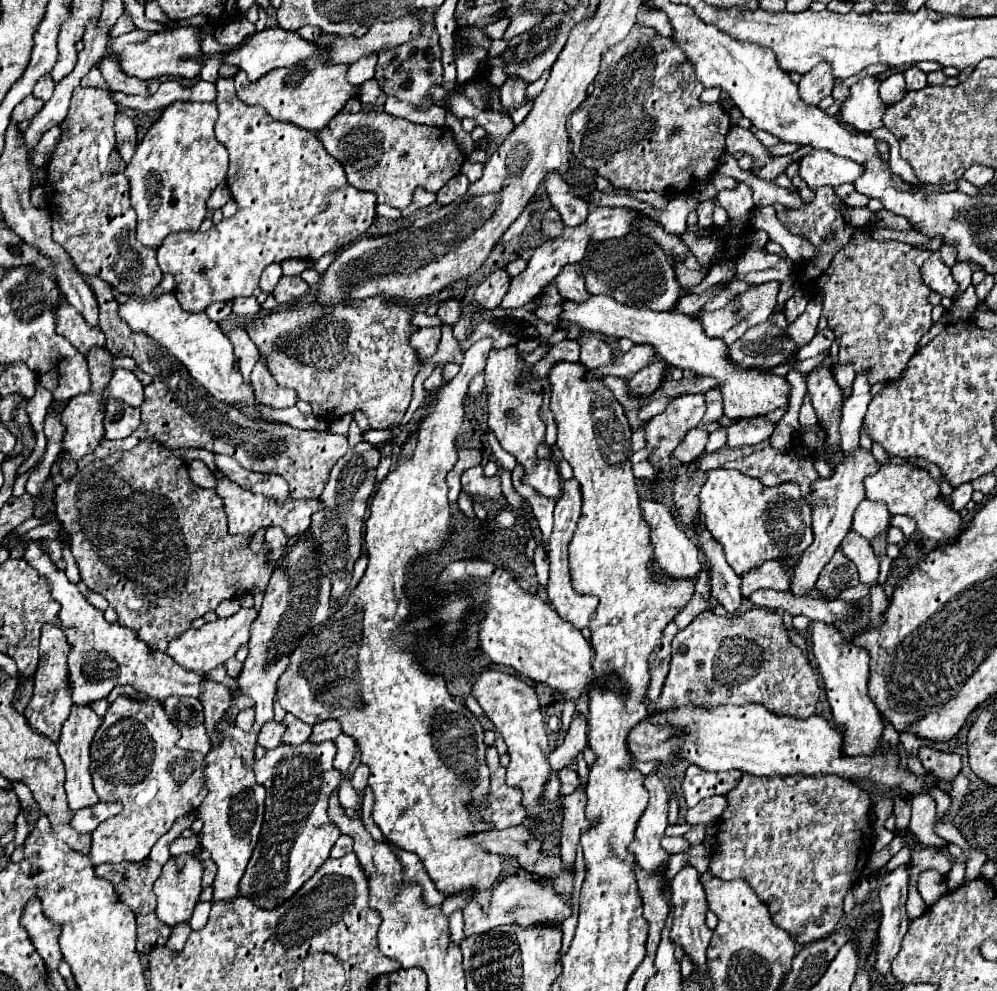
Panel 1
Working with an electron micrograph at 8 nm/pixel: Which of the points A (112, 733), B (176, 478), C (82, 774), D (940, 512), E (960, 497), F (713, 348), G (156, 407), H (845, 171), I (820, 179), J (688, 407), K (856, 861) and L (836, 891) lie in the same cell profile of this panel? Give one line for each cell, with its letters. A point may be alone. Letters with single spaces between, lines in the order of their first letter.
A
B
C
D
E
F
G
H I
J
K L

